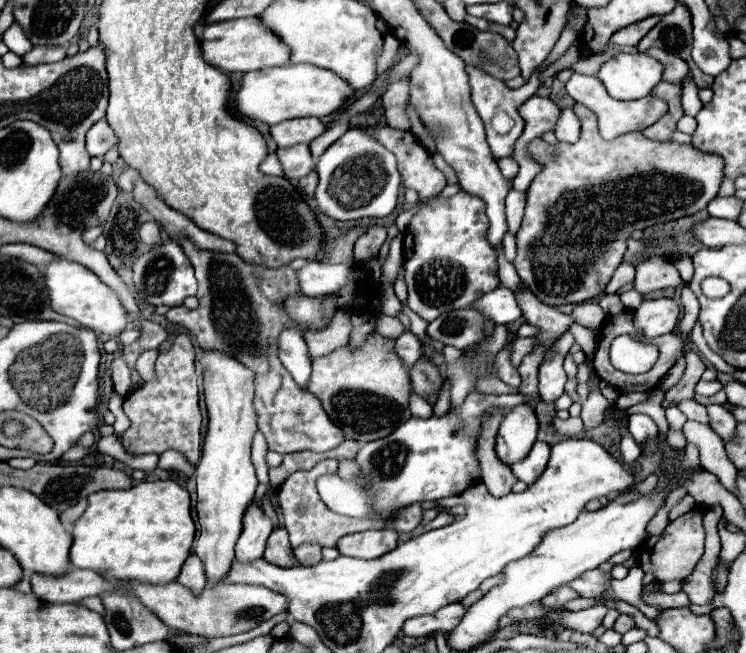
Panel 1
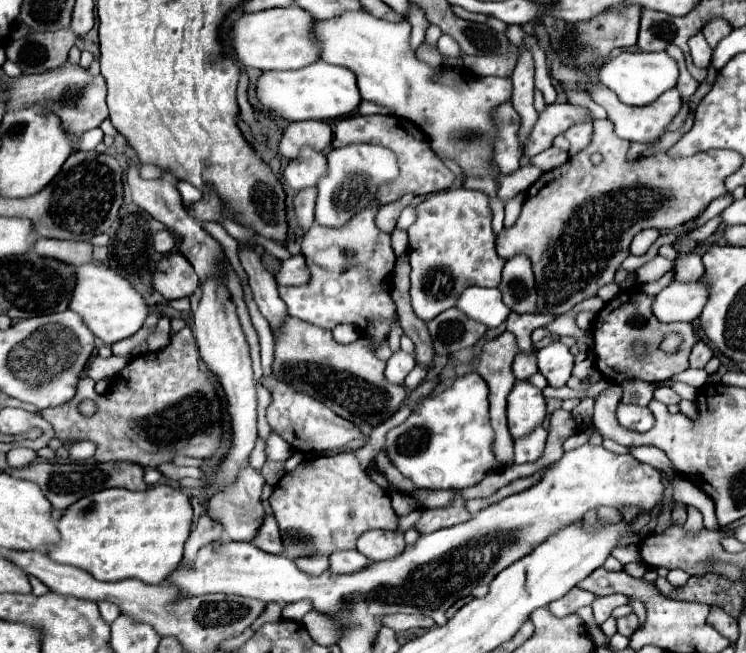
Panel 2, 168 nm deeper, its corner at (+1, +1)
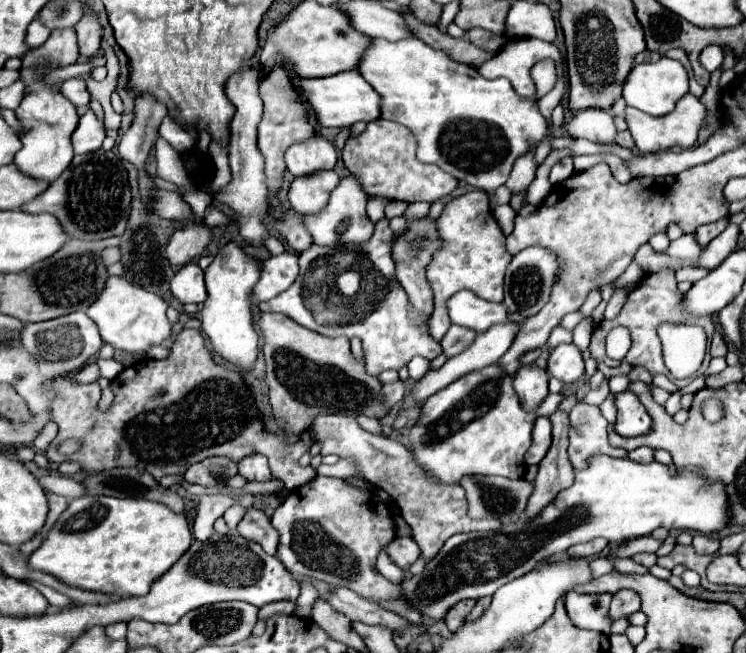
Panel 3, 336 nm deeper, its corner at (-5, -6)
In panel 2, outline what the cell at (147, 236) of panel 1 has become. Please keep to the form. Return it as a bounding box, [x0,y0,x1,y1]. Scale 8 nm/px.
[154,231,176,253]

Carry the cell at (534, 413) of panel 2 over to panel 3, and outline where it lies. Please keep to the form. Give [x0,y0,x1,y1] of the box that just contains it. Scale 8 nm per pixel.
[514,366,548,412]

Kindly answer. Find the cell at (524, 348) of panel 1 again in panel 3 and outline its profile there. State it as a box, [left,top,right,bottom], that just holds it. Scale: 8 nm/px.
[546,326,572,348]

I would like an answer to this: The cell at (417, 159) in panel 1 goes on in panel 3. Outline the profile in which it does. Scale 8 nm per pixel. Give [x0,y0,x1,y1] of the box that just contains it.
[342,118,458,204]

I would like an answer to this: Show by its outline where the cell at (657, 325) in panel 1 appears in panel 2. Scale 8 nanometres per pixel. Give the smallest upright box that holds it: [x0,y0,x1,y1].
[654,277,708,321]

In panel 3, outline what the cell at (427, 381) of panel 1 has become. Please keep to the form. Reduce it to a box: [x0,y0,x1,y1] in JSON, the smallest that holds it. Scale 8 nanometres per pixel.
[392,218,440,316]

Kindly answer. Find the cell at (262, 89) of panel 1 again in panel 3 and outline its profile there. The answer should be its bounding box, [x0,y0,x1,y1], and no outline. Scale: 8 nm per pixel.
[302,70,380,128]

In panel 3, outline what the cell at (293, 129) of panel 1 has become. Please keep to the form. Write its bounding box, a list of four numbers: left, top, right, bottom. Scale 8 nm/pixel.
[286,134,336,176]

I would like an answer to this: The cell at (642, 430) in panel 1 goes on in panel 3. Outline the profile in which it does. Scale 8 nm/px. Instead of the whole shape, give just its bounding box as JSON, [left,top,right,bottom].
[616,392,652,436]

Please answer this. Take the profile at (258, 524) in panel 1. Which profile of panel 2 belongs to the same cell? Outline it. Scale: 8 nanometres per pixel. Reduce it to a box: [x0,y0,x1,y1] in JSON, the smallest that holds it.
[208,465,264,541]

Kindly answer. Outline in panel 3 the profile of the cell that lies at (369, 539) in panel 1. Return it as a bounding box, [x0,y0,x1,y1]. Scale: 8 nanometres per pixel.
[386,536,420,570]

